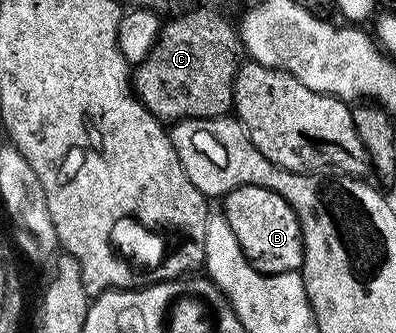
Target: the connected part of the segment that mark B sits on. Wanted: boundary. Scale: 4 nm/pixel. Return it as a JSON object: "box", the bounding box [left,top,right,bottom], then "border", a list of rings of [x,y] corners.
{"box":[220,185,304,275],"border":[[[244,185],[228,192],[221,203],[220,213],[228,225],[232,225],[232,233],[236,233],[236,241],[240,241],[244,257],[257,271],[263,275],[279,275],[301,268],[304,245],[300,221],[292,205],[288,205],[280,193],[260,185]]]}

